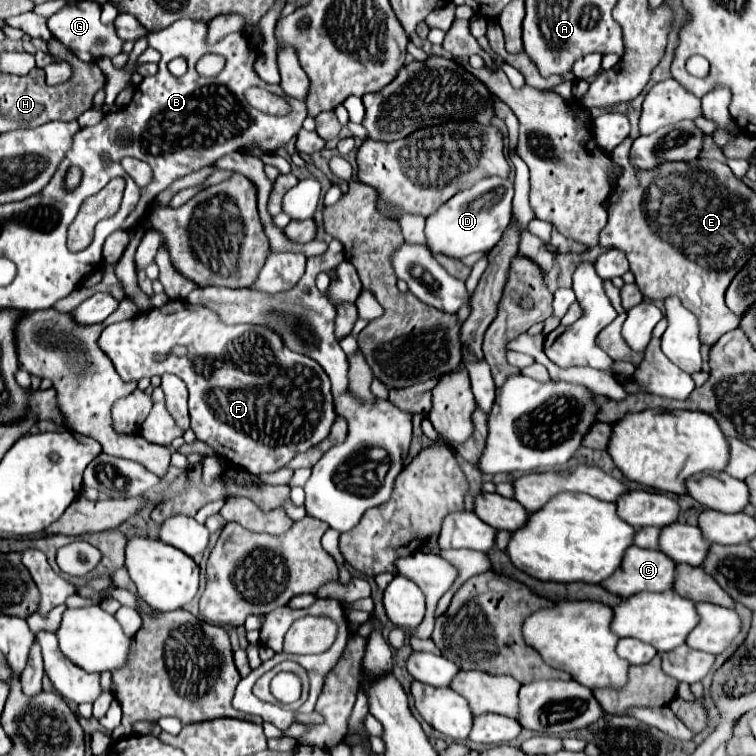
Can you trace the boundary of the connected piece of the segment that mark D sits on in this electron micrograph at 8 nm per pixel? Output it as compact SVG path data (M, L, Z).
M488 176L478 180L472 188L466 188L452 196L436 214L426 218L426 238L434 252L442 252L450 258L464 258L474 252L492 250L510 222L514 186L508 178Z

